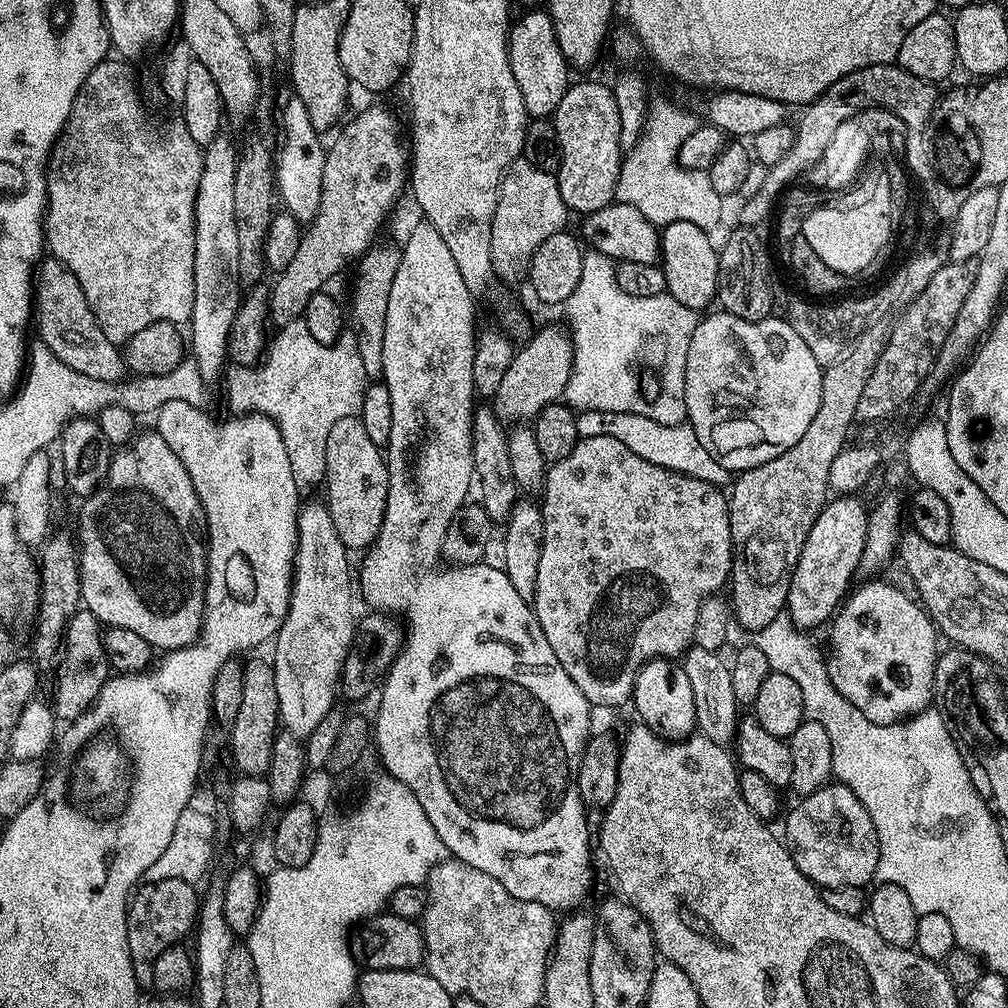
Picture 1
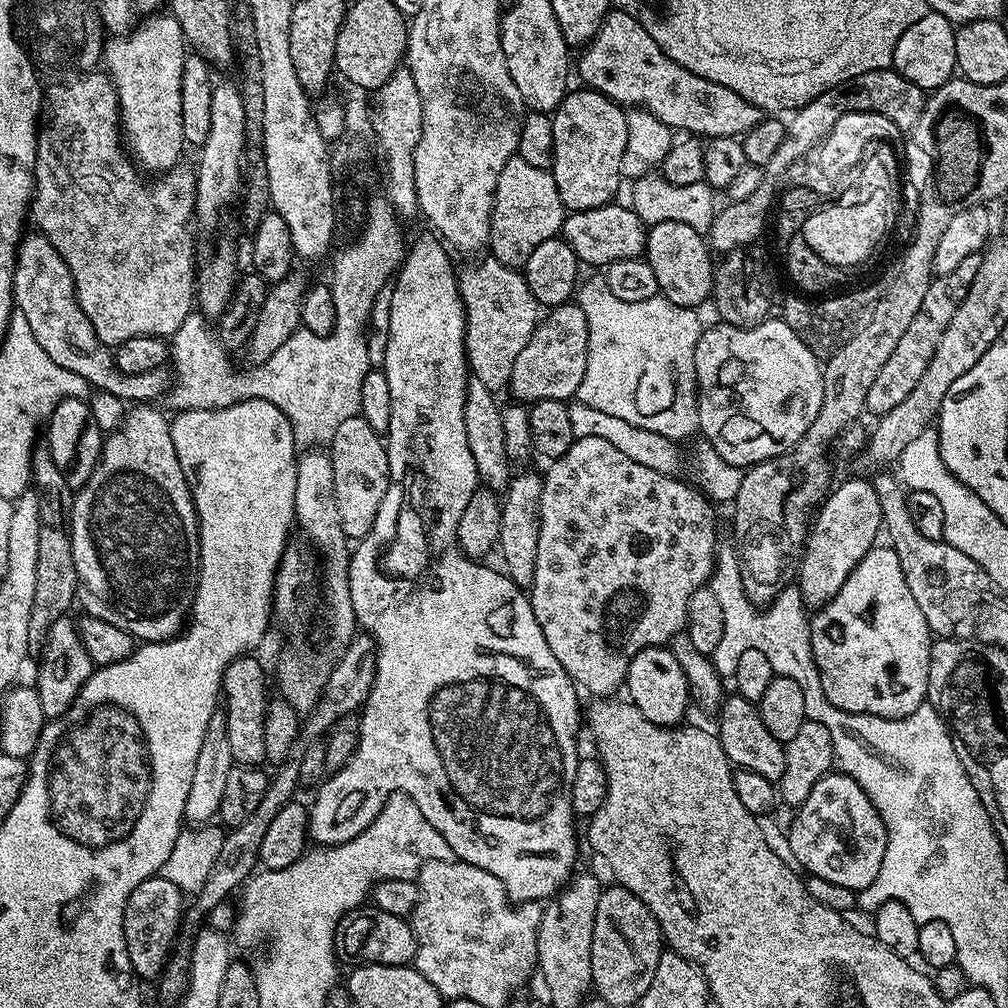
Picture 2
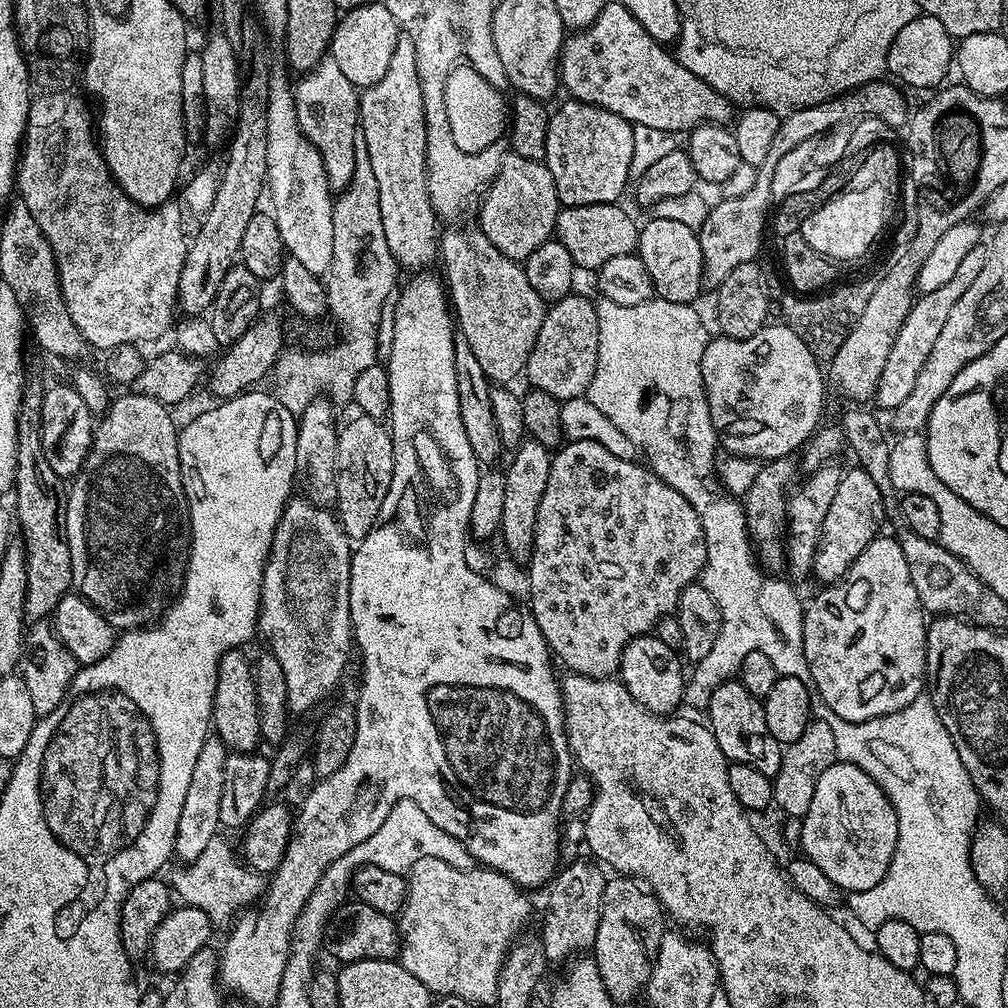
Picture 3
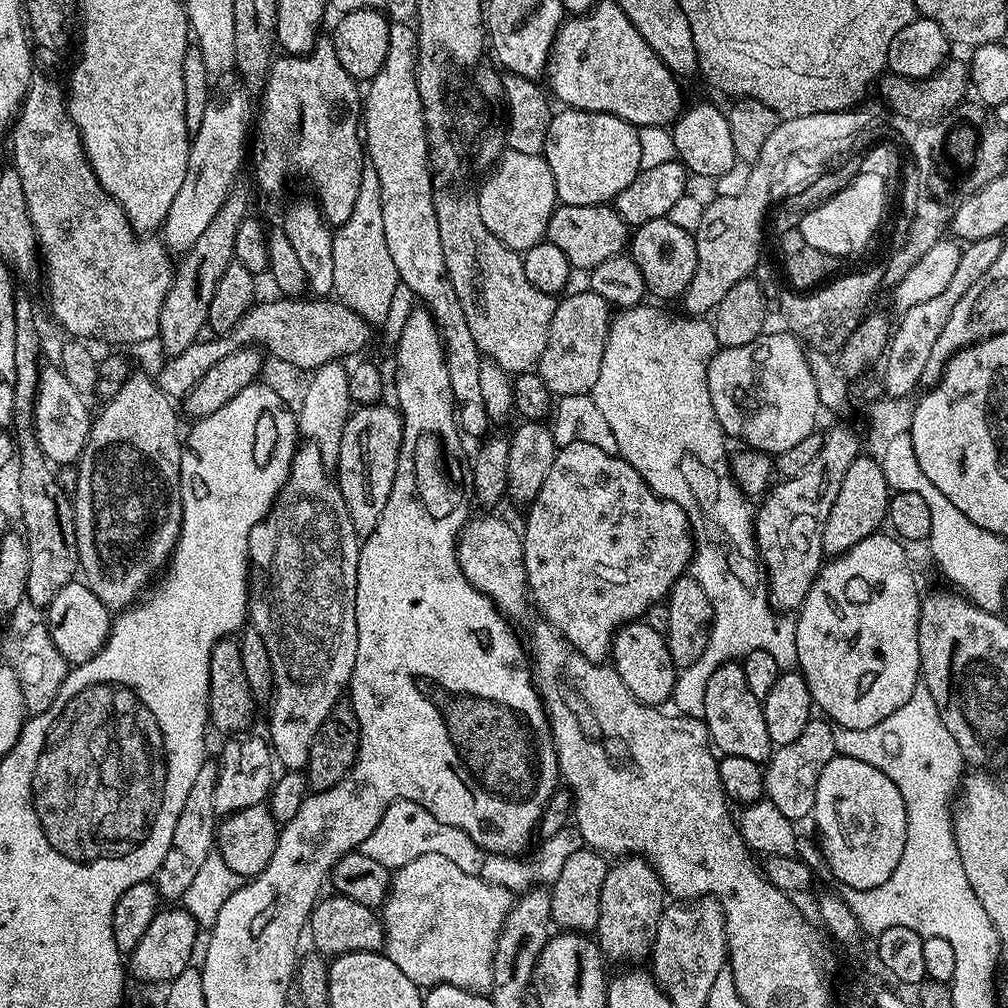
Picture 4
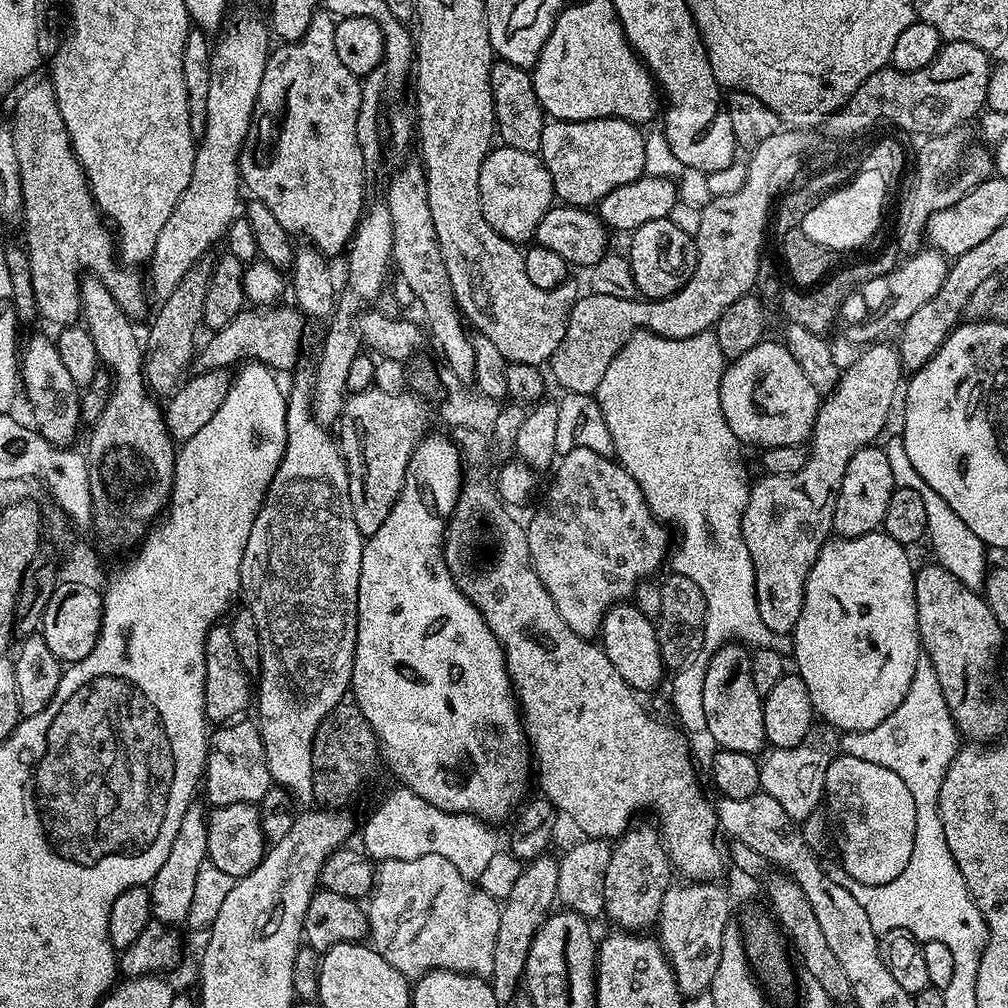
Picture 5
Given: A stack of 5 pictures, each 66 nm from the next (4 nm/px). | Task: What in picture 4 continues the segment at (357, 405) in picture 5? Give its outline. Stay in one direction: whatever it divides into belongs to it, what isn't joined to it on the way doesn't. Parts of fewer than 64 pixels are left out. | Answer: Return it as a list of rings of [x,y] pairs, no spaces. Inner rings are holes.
[[[383,402],[357,407],[348,417],[344,433],[342,434],[342,446],[340,447],[338,483],[340,491],[345,495],[346,510],[350,514],[350,522],[354,522],[354,530],[357,537],[368,536],[382,518],[382,510],[386,510],[386,502],[390,498],[390,490],[394,486],[394,474],[398,466],[403,425],[399,411]]]

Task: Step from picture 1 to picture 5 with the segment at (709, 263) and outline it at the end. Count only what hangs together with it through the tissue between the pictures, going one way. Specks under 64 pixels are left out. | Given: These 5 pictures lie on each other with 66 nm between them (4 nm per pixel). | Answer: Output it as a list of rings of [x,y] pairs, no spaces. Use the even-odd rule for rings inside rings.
[[[671,218],[646,222],[637,232],[631,233],[632,245],[626,249],[630,270],[634,272],[636,291],[645,301],[664,300],[672,296],[694,274],[696,242],[686,230],[678,230]]]

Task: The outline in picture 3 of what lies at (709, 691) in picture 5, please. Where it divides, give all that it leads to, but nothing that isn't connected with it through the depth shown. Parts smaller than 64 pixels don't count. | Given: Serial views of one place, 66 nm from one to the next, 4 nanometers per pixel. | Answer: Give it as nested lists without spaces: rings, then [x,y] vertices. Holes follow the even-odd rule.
[[[733,678],[712,690],[706,715],[708,729],[718,742],[718,750],[722,750],[722,754],[729,762],[754,766],[754,770],[770,777],[778,774],[782,766],[784,748],[778,742],[778,738],[770,734],[761,697],[750,694],[750,690],[746,690],[746,686],[742,686],[739,679]]]

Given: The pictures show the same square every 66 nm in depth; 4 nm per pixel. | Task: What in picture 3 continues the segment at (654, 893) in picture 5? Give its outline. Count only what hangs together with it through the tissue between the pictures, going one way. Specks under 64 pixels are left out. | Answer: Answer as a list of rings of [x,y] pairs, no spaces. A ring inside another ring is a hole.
[[[622,875],[612,879],[604,886],[598,934],[591,951],[598,966],[598,974],[602,974],[602,982],[610,998],[620,1005],[647,989],[652,964],[656,961],[658,946],[666,931],[666,913],[660,907],[660,901],[641,881]]]

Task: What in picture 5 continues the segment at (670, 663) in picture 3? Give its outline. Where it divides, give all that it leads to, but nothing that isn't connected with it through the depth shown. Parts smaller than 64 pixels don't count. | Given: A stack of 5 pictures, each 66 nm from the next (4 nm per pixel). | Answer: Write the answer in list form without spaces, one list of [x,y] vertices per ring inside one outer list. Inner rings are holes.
[[[634,603],[614,604],[609,608],[604,615],[604,623],[600,625],[598,640],[606,658],[610,658],[614,670],[618,670],[629,688],[637,693],[645,694],[644,692],[650,691],[651,688],[658,687],[660,679],[666,675],[662,654],[658,650],[655,623],[642,614]]]

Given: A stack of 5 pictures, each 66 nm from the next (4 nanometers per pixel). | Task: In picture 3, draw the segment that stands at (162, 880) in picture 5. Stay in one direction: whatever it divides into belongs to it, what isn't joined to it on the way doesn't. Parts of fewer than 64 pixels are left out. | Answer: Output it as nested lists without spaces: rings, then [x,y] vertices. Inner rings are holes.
[[[210,734],[202,742],[198,762],[190,777],[190,787],[182,801],[182,814],[178,814],[176,841],[172,847],[175,859],[180,862],[191,862],[202,854],[206,842],[214,838],[222,828],[218,818],[218,806],[222,806],[222,786],[226,782],[226,758],[230,755],[228,747],[220,741],[219,736]]]

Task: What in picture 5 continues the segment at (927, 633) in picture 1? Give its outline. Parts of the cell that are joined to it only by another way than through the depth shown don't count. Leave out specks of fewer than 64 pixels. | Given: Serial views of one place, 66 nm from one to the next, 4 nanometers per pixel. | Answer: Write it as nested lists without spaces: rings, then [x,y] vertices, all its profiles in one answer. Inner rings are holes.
[[[882,530],[862,534],[861,536],[849,536],[847,538],[832,538],[822,546],[814,566],[804,583],[804,601],[802,602],[802,614],[796,623],[794,639],[796,639],[796,668],[795,671],[806,682],[806,690],[810,690],[810,702],[812,711],[823,723],[832,725],[841,733],[865,732],[874,730],[878,722],[886,722],[894,710],[906,698],[906,690],[910,688],[910,682],[914,678],[914,670],[922,662],[922,649],[920,647],[920,635],[918,634],[918,614],[916,613],[916,591],[914,582],[916,574],[914,563],[908,557],[909,549],[903,544],[894,542]]]

